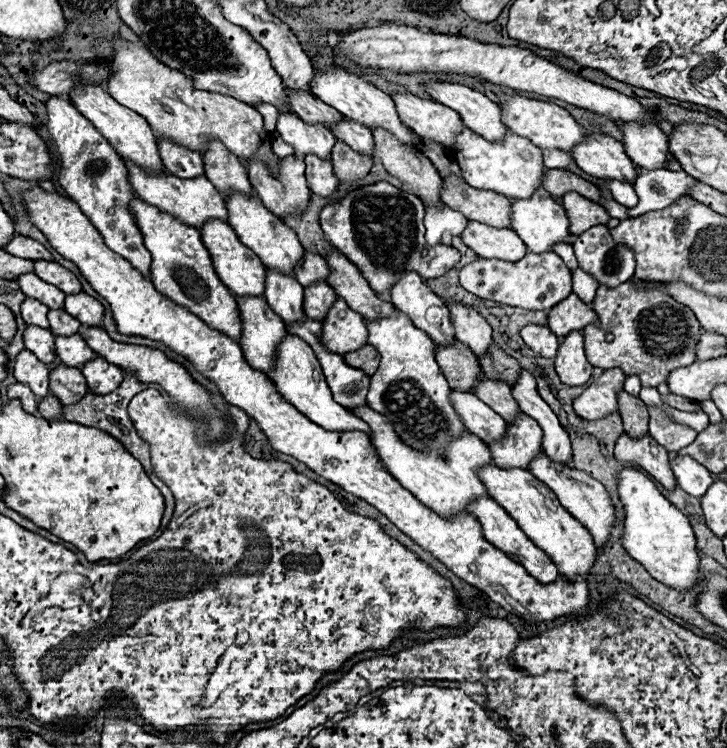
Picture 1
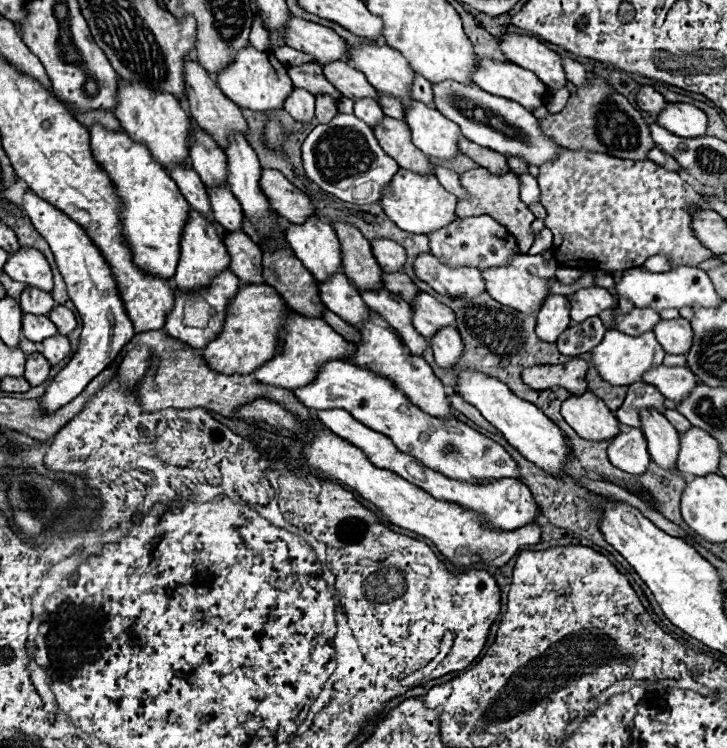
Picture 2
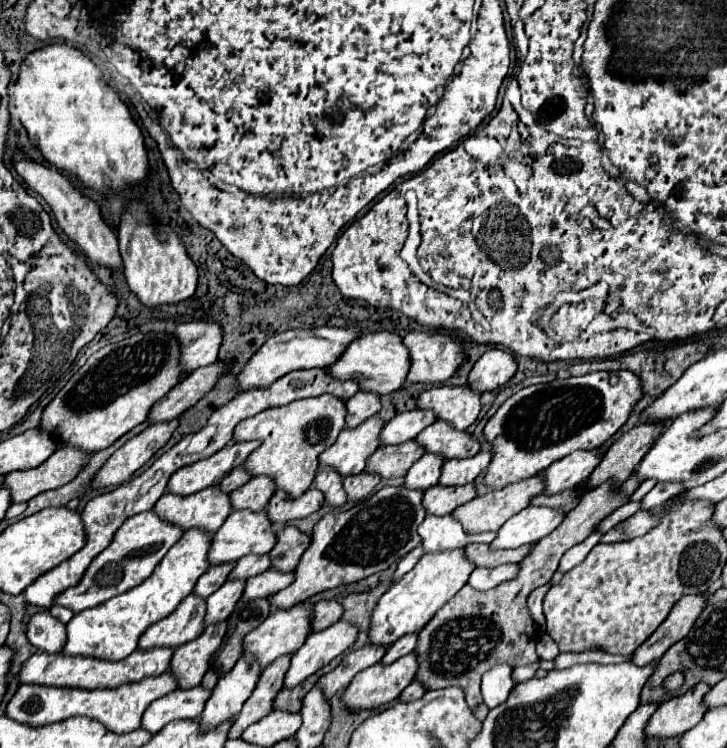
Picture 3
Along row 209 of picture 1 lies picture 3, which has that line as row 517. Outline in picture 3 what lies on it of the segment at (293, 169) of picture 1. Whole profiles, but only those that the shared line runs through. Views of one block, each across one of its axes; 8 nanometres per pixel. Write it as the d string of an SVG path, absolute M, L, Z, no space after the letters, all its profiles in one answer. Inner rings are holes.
M310 488L300 498L290 498L286 492L278 490L268 502L266 514L272 524L286 524L294 518L306 518L316 512L324 504L324 496L320 490Z

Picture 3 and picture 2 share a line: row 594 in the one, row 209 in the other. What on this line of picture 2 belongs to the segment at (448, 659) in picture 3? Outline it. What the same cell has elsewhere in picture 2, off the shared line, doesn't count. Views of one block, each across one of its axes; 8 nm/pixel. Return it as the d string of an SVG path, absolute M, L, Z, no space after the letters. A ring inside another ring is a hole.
M474 168L474 170L466 170L464 174L460 174L460 184L466 190L466 198L460 198L456 204L456 216L458 218L466 218L466 216L482 216L488 214L492 216L498 224L506 226L508 232L516 238L516 244L520 248L522 254L528 254L532 242L534 242L534 232L532 232L532 222L536 220L536 216L528 210L528 206L520 200L520 182L516 178L516 174L508 172L504 176L496 176L490 174L486 168Z

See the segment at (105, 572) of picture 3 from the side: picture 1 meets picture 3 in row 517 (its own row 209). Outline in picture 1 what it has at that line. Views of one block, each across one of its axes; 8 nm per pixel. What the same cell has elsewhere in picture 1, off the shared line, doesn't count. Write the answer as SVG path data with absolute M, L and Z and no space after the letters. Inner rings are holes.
M132 200L130 210L136 216L136 224L144 232L146 248L152 252L152 276L150 278L156 290L168 296L178 306L188 308L192 314L202 318L210 328L216 328L222 334L238 342L242 336L242 318L240 318L236 298L216 276L212 258L200 238L200 232L196 228L190 228L178 222L170 214L164 214L158 208L142 200Z

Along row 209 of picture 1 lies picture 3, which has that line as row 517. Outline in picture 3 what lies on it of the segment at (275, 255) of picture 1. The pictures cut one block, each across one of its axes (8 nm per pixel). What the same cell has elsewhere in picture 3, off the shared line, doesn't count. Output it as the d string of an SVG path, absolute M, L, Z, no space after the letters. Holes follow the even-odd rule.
M238 510L232 512L226 522L218 528L218 532L212 538L210 550L208 550L208 562L210 566L218 564L234 564L242 556L248 554L268 554L276 544L276 536L272 532L272 524L266 518L264 510L262 512L250 512L250 510Z

